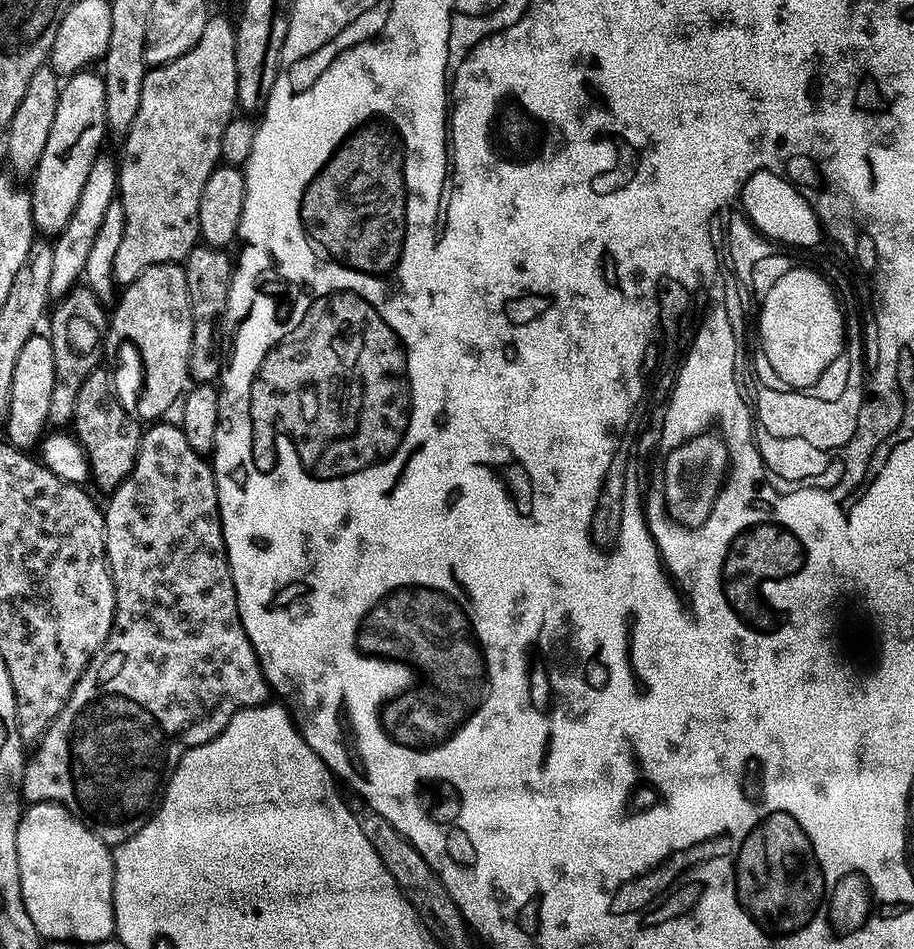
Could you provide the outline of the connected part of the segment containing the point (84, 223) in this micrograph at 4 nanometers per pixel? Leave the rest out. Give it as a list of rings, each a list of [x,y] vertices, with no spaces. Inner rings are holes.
[[[98,158],[94,166],[90,166],[90,175],[86,178],[86,186],[82,186],[82,198],[78,198],[78,206],[74,206],[74,214],[70,214],[70,222],[54,237],[52,253],[54,262],[50,269],[49,297],[65,296],[72,288],[77,287],[78,281],[84,275],[86,258],[94,247],[94,237],[102,227],[102,218],[106,218],[106,210],[118,196],[118,168],[105,158]]]

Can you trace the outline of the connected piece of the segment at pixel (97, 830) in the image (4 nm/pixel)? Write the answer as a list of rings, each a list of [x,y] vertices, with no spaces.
[[[156,422],[151,426],[143,429],[140,437],[140,445],[138,446],[138,452],[136,454],[136,461],[134,466],[130,470],[130,474],[124,481],[121,482],[118,487],[107,497],[108,508],[103,509],[104,514],[104,558],[108,568],[108,574],[110,577],[110,583],[112,585],[112,594],[114,597],[114,607],[112,609],[112,623],[105,635],[103,644],[96,649],[95,656],[89,660],[84,672],[78,679],[76,684],[72,688],[72,693],[68,695],[68,701],[62,706],[60,713],[52,719],[43,736],[40,737],[38,743],[35,745],[36,748],[27,757],[26,763],[23,765],[22,772],[52,772],[52,794],[47,801],[49,804],[61,804],[71,816],[82,821],[103,844],[109,846],[115,846],[120,844],[123,840],[128,840],[133,834],[143,826],[144,821],[152,815],[163,791],[165,784],[168,783],[168,777],[171,776],[172,772],[178,766],[178,762],[184,756],[185,752],[190,751],[194,746],[200,746],[206,742],[210,742],[217,734],[222,731],[225,726],[230,722],[230,718],[235,712],[241,712],[243,708],[255,708],[257,704],[265,703],[269,699],[270,689],[268,687],[268,680],[264,677],[264,671],[260,669],[260,659],[256,656],[254,646],[250,642],[250,638],[246,634],[246,630],[242,626],[240,621],[240,615],[238,614],[238,606],[236,605],[236,591],[234,590],[234,582],[232,581],[232,571],[228,565],[228,551],[224,545],[224,535],[220,529],[220,507],[218,506],[218,494],[216,493],[216,477],[212,475],[212,466],[207,459],[204,459],[199,453],[192,449],[190,444],[186,442],[186,434],[181,428],[175,423],[172,424],[160,424],[164,422]]]

